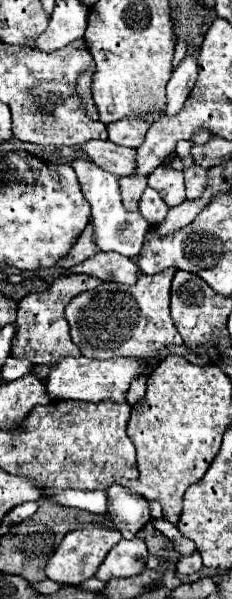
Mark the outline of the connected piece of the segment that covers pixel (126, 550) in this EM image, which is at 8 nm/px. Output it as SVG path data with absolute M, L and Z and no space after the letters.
M140 537L134 539L122 539L116 543L110 553L106 555L104 563L100 565L96 577L100 581L110 581L114 577L132 577L138 575L146 567L148 551L146 543Z

